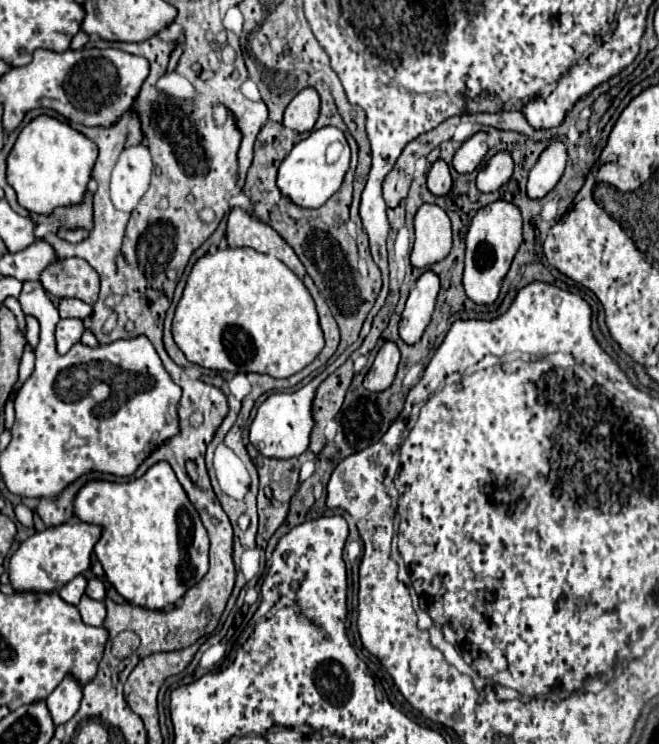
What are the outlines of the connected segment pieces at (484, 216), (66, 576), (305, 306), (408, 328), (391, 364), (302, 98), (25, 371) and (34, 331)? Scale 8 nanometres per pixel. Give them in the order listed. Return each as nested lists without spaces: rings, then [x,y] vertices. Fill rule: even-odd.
[[[496,200],[476,212],[466,236],[466,268],[462,278],[466,296],[472,302],[494,304],[498,300],[502,280],[508,274],[510,262],[518,252],[520,244],[522,244],[522,216],[514,204]]]
[[[68,522],[62,526],[46,528],[44,532],[32,534],[28,540],[20,544],[20,548],[12,554],[8,564],[10,584],[16,592],[50,592],[60,590],[74,576],[86,572],[90,568],[92,548],[102,534],[100,526],[84,524],[84,522]]]
[[[226,248],[226,250],[216,250],[214,254],[204,254],[202,258],[196,260],[196,264],[192,266],[186,286],[184,286],[184,294],[176,306],[176,314],[174,314],[174,322],[172,322],[172,334],[174,334],[174,342],[178,344],[178,348],[184,352],[184,356],[202,366],[202,368],[210,368],[210,370],[220,370],[220,372],[258,372],[258,374],[270,374],[274,378],[288,378],[296,372],[300,372],[302,368],[306,368],[324,348],[324,336],[318,324],[318,314],[314,308],[314,300],[310,296],[310,292],[306,290],[306,286],[302,284],[302,280],[280,260],[276,260],[274,256],[266,256],[260,254],[252,248]]]
[[[430,270],[424,272],[418,278],[416,286],[412,288],[412,292],[406,300],[406,308],[402,312],[402,320],[398,324],[400,338],[406,344],[416,344],[422,338],[422,332],[428,326],[430,316],[434,312],[438,290],[440,290],[438,276]]]
[[[386,342],[378,350],[370,372],[364,378],[364,388],[370,392],[382,392],[382,390],[390,388],[390,384],[394,382],[394,376],[396,376],[398,362],[400,362],[400,352],[398,352],[396,344]]]
[[[314,88],[298,92],[284,110],[284,126],[294,132],[310,132],[318,120],[320,96]]]
[[[26,342],[26,346],[24,346],[24,354],[22,354],[22,360],[20,360],[20,374],[18,374],[18,380],[16,380],[14,388],[12,388],[10,400],[16,396],[16,392],[22,388],[22,384],[30,378],[32,370],[34,370],[34,348]]]
[[[26,316],[26,328],[28,328],[26,338],[28,338],[28,342],[30,342],[30,344],[36,348],[36,344],[38,344],[38,334],[40,334],[38,320],[36,320],[34,316]]]

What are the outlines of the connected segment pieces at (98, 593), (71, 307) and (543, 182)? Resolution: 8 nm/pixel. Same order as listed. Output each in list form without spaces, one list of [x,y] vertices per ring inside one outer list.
[[[92,578],[92,580],[88,580],[86,594],[88,594],[90,598],[94,598],[94,600],[104,600],[104,598],[106,598],[106,588],[104,588],[102,580],[98,580],[98,578]]]
[[[62,298],[58,304],[58,312],[62,318],[80,318],[84,320],[86,316],[92,314],[92,306],[82,302],[82,300],[74,300],[74,298]]]
[[[562,142],[550,144],[538,158],[536,166],[530,170],[526,194],[532,200],[544,198],[548,192],[552,192],[564,172],[566,166],[566,146]]]

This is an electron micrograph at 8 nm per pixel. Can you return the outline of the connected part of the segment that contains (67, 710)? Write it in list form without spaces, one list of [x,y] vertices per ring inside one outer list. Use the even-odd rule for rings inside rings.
[[[66,676],[60,682],[60,686],[46,698],[46,706],[54,726],[66,724],[78,712],[80,700],[82,700],[80,684],[72,676]]]

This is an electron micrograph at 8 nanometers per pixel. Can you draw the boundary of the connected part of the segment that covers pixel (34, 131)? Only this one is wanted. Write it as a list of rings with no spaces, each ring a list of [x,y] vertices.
[[[38,116],[24,126],[8,156],[8,184],[16,190],[22,208],[36,214],[52,214],[58,206],[82,204],[96,156],[96,144],[84,134],[56,118]]]

